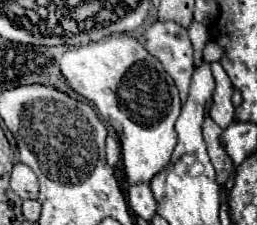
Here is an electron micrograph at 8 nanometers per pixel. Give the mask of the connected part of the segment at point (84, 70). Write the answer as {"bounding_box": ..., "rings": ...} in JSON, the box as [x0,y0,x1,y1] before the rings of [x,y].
{"bounding_box":[60,34,182,184],"rings":[[[112,34],[104,40],[66,50],[60,58],[60,72],[68,86],[90,100],[98,116],[116,130],[128,182],[150,184],[170,162],[176,146],[174,122],[182,108],[178,88],[160,60],[154,58],[140,40],[128,34]]]}

